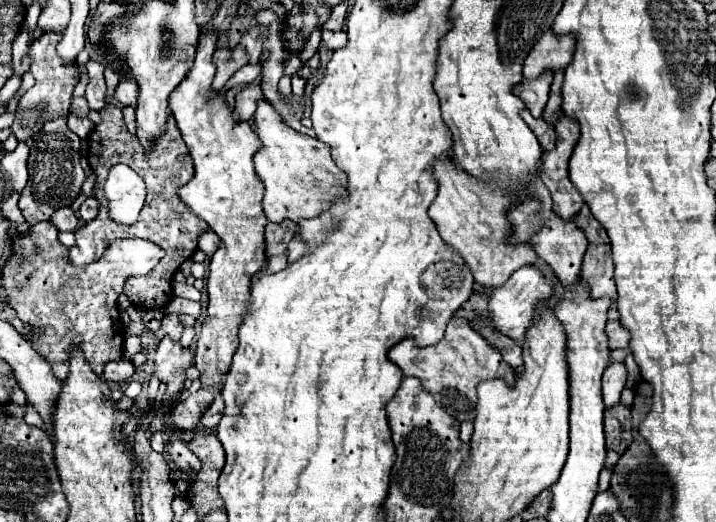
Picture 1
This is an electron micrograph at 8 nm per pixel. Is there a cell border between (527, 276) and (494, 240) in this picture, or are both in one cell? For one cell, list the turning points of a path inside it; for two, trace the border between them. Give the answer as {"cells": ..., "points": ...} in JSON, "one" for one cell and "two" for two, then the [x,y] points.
{"cells":"two","points":[[488,290],[504,284],[505,280],[508,280],[514,271],[530,266],[539,269],[547,280],[553,282],[554,301]]}

